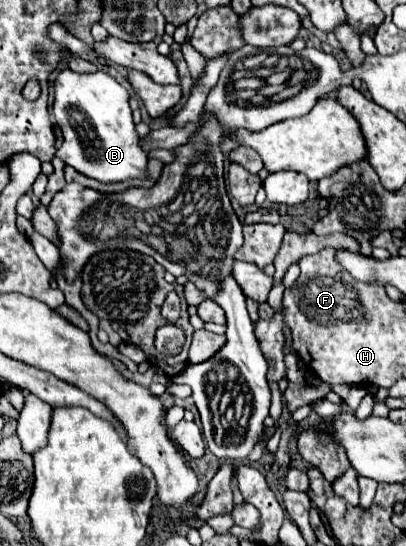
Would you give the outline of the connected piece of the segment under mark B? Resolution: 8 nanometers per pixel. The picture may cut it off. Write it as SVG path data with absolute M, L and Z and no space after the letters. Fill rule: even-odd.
M67 67L57 73L53 87L55 87L53 115L63 131L63 145L57 149L59 159L63 159L79 173L103 183L125 181L129 177L141 179L147 175L147 153L139 149L139 135L135 133L135 123L131 119L131 109L129 109L129 93L123 85L119 85L109 73L101 69L95 73L77 73Z

